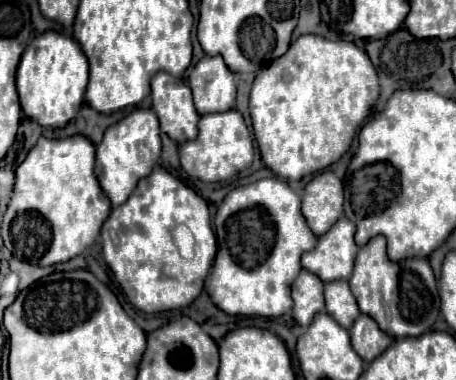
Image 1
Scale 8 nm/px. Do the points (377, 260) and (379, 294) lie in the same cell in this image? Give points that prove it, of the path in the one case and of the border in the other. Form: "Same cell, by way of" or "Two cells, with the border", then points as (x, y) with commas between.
Same cell, by way of (368, 262)

